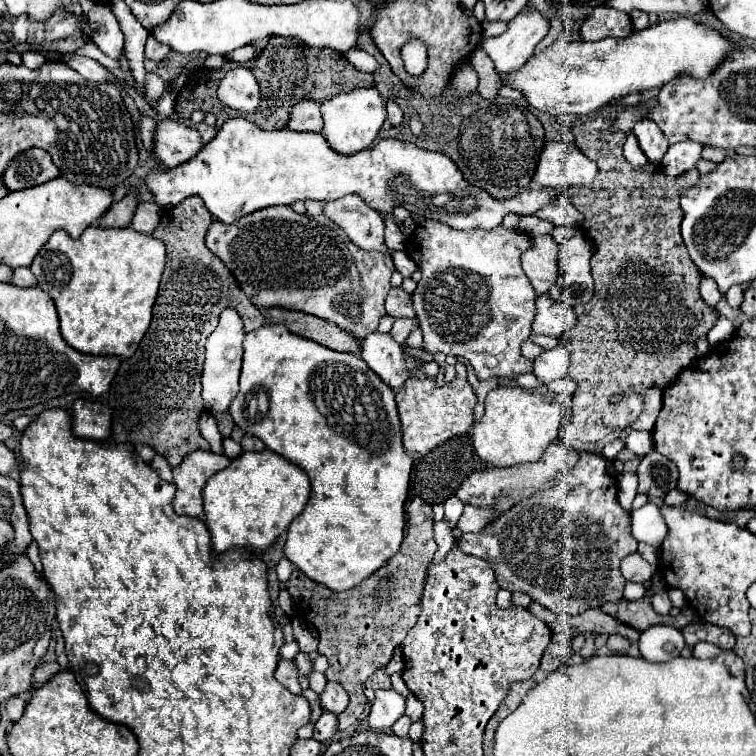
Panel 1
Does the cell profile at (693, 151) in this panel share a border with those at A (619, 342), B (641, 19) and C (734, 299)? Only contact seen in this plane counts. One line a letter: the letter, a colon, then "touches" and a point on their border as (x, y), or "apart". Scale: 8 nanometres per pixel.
A: touches (674, 175)
B: apart
C: apart

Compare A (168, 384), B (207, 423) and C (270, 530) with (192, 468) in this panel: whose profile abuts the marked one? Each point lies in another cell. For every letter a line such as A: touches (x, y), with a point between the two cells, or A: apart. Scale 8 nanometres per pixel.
A: touches (190, 453)
B: touches (216, 453)
C: touches (204, 486)

